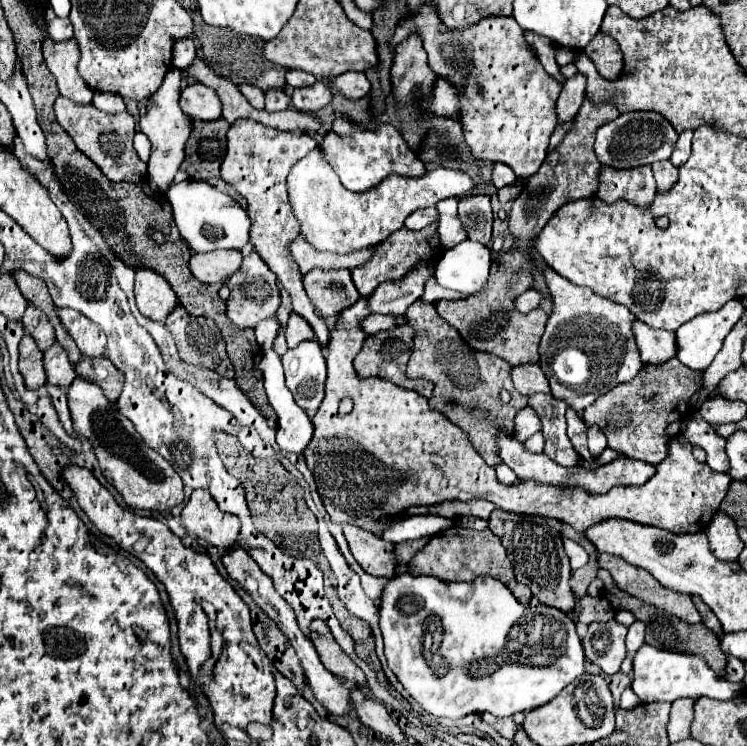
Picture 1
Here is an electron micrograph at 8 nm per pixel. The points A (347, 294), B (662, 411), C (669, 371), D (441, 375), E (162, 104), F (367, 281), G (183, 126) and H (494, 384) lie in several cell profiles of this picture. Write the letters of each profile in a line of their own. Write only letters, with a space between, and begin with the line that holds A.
A
B C
D H
E G
F

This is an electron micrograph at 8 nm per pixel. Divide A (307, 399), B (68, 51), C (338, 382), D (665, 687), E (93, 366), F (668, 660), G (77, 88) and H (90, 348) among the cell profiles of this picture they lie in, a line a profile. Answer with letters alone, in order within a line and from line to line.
A
B G
C
D F
E
H

